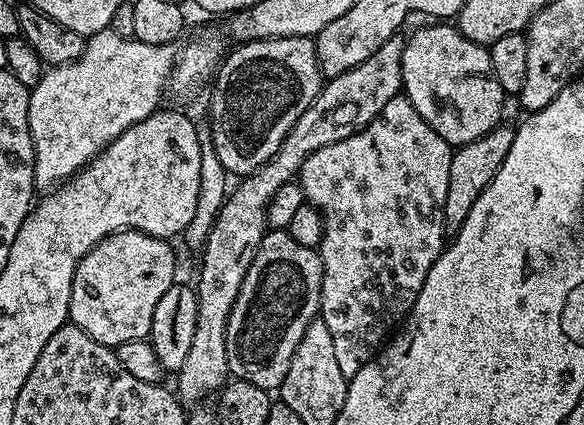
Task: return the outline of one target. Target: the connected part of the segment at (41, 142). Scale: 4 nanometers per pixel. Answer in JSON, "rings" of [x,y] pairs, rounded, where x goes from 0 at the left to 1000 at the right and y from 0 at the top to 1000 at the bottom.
{"rings":[[[185,68],[154,85],[139,134],[125,146],[80,158],[63,200],[51,207],[50,228],[50,313],[57,322],[62,442],[79,454],[103,431],[113,431],[200,322],[207,322],[214,304],[235,294],[235,285],[248,285],[248,275],[274,259],[272,231],[279,224],[279,205],[283,214],[288,202],[301,136],[301,113],[291,101],[255,106],[229,87],[216,92]]]}

